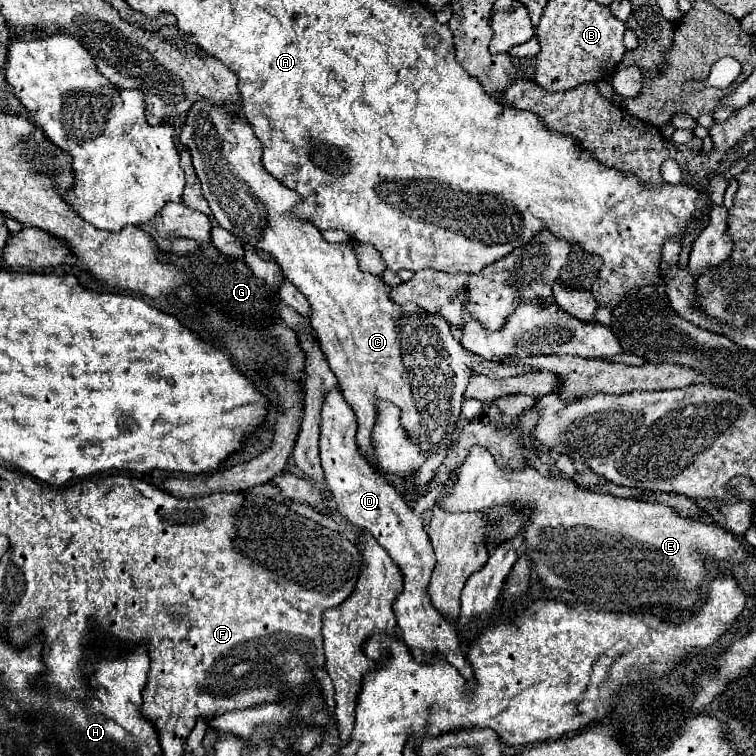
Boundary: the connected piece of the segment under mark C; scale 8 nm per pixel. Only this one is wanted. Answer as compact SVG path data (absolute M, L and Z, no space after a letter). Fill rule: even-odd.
M199 100L187 112L181 142L191 150L193 168L217 224L239 240L269 252L283 274L311 302L311 326L339 380L343 396L357 414L357 448L361 456L391 480L407 502L425 494L455 442L453 434L471 374L502 379L527 374L532 369L483 360L465 350L455 340L455 334L451 334L449 324L437 318L437 314L425 314L413 302L393 302L389 298L389 286L381 276L359 270L351 242L331 244L323 240L313 222L293 214L293 208L301 204L301 196L261 166L261 142L243 118L231 116L207 100ZM375 400L389 400L401 408L401 426L427 456L425 464L409 478L389 476L377 464L371 438L377 420Z

